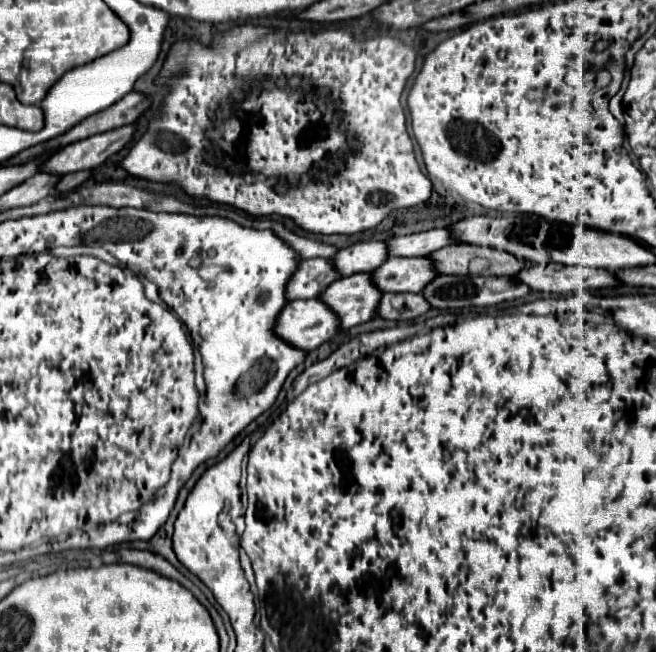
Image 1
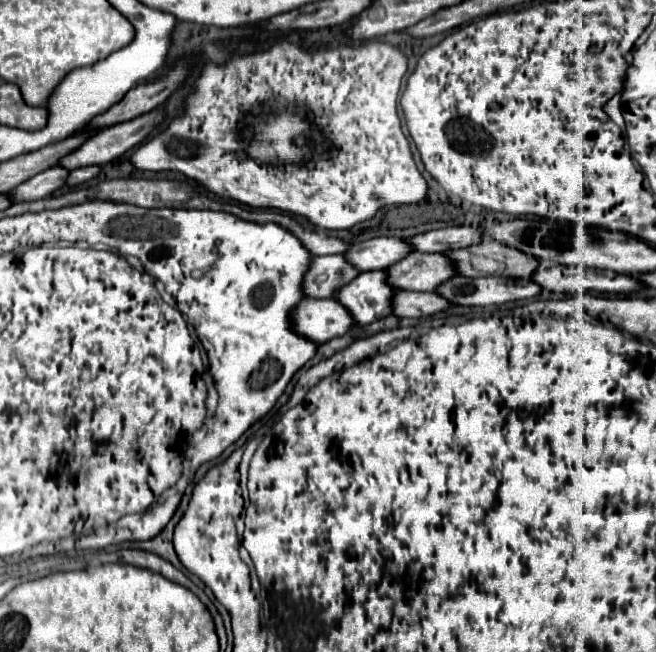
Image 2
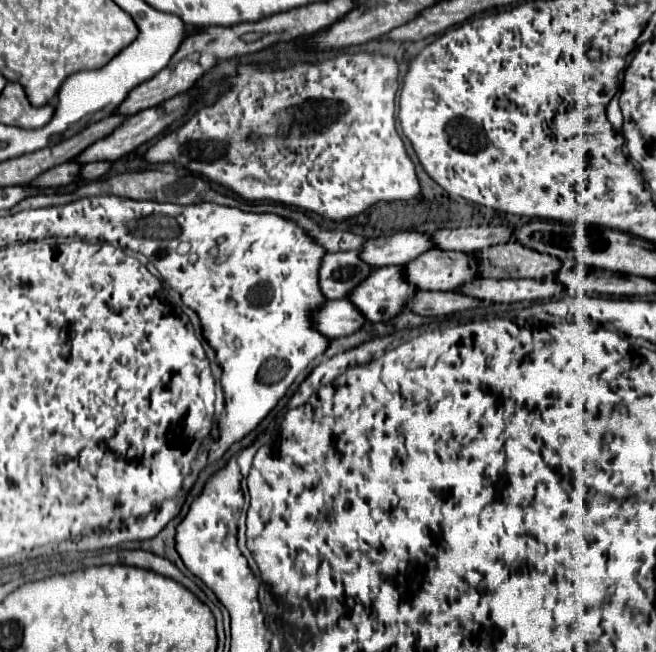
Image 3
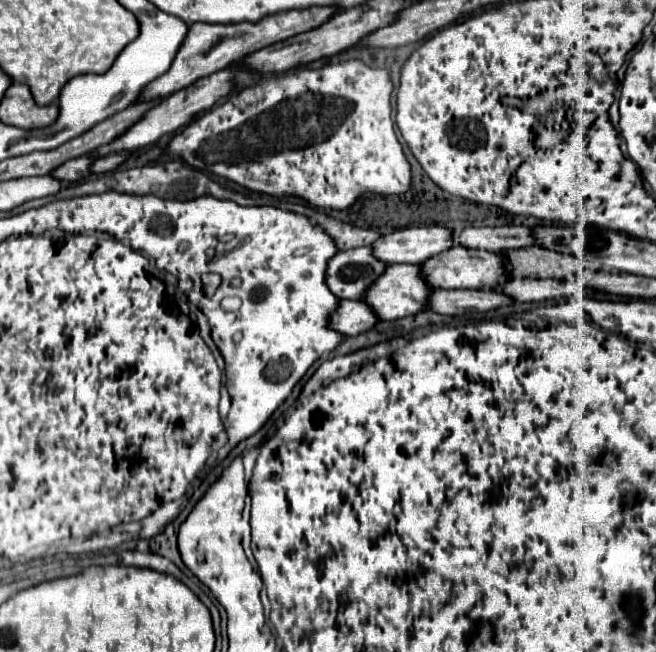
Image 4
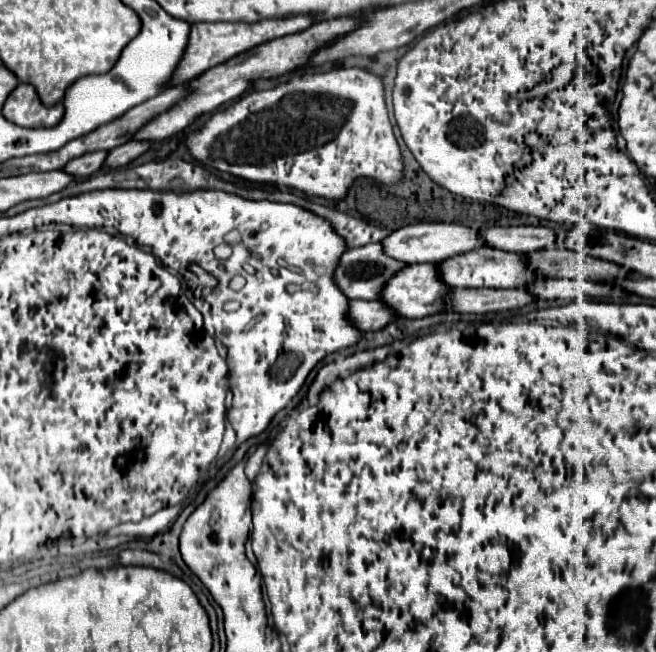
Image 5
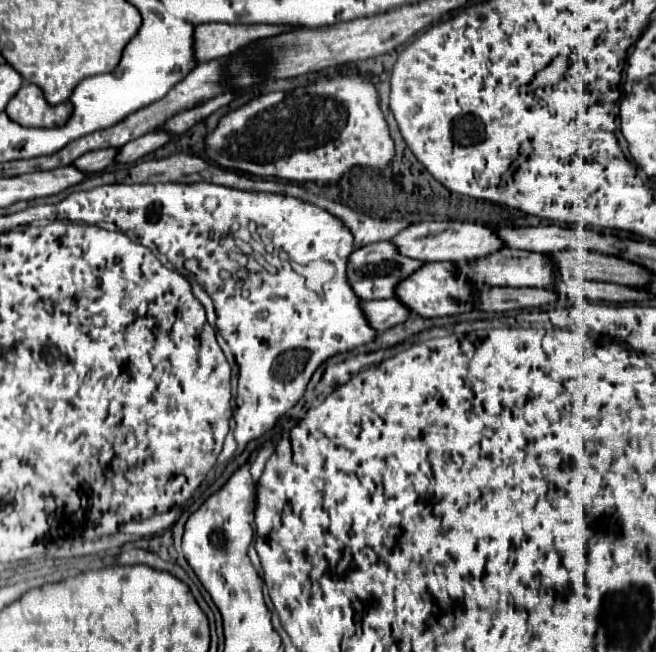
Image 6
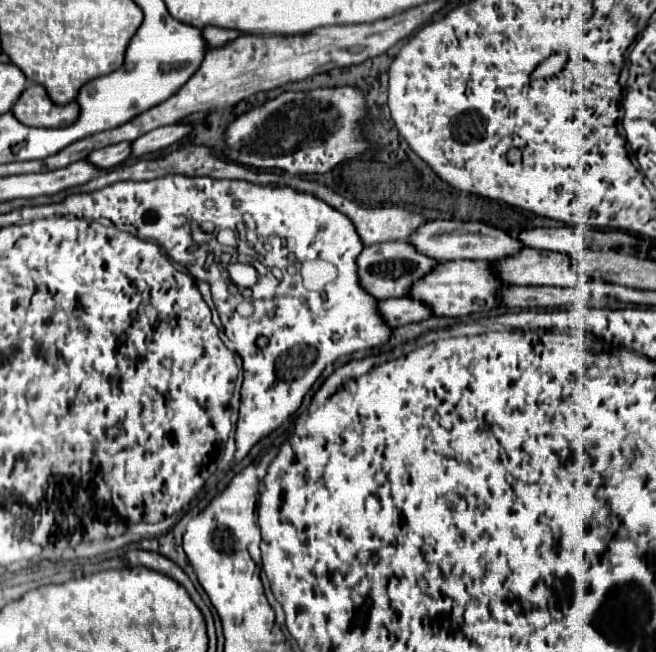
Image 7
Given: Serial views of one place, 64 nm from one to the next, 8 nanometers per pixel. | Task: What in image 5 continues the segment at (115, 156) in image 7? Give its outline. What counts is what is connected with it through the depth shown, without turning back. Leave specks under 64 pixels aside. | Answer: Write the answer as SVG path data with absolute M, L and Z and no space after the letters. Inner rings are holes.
M90 152L90 154L84 154L82 158L74 158L74 162L68 162L62 170L66 170L66 174L78 178L78 180L84 180L96 172L100 172L100 166L104 162L108 152Z

